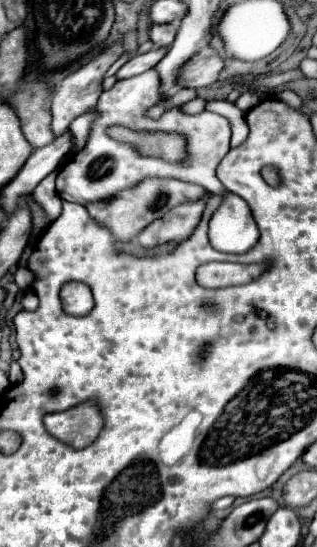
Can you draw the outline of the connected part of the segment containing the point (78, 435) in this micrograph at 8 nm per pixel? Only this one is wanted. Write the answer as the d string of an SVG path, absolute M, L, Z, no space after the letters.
M85 402L59 414L47 414L45 428L61 442L73 448L85 448L99 436L103 418L93 402Z

